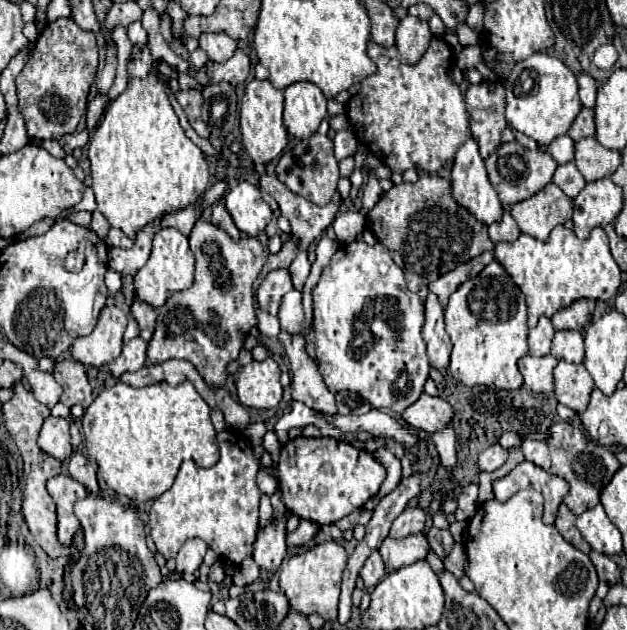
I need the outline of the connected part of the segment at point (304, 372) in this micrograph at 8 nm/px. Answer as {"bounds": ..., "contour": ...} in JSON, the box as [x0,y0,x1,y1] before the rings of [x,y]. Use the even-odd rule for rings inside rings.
{"bounds":[280,332,336,416],"contour":[[[280,332],[280,342],[286,348],[286,354],[292,364],[292,398],[298,402],[304,402],[306,406],[334,416],[336,410],[336,400],[334,394],[326,388],[316,364],[308,358],[304,338],[298,336],[288,336]]]}

